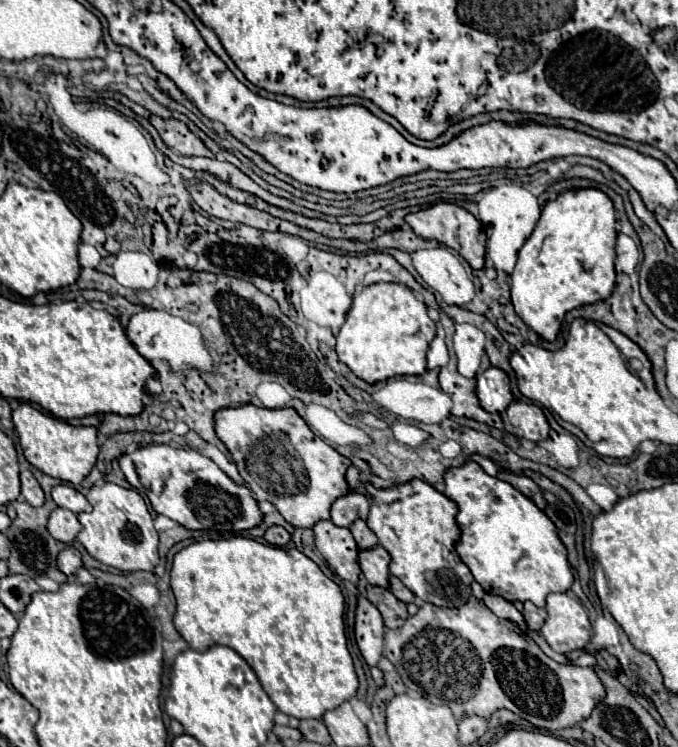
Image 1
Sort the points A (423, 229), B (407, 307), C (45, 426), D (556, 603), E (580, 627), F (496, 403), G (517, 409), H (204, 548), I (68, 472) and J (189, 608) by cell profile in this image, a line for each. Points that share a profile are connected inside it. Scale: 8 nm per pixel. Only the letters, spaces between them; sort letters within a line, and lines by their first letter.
A
B
C I
D E
F
G
H J

